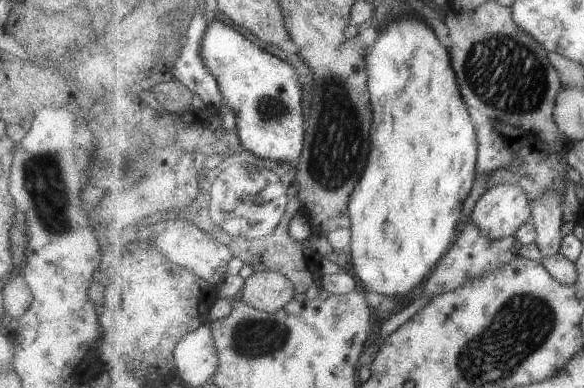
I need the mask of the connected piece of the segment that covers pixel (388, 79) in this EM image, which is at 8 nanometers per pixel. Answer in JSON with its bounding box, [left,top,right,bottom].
[349,16,478,300]

